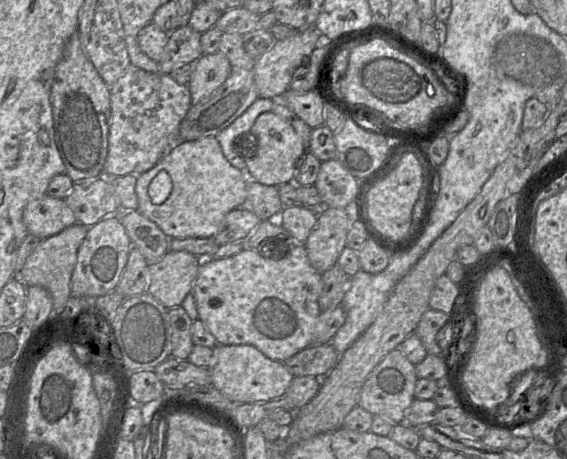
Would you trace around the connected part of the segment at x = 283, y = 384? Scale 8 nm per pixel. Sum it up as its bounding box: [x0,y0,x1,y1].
[210,344,295,403]

